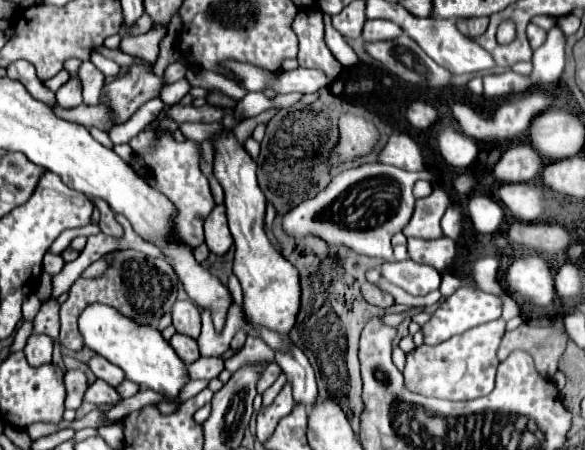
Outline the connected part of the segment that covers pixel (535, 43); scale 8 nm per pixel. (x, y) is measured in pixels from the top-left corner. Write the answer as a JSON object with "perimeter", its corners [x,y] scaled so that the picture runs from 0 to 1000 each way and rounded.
{"perimeter":[[[904,51],[904,60],[901,60],[901,82],[904,82],[908,104],[911,104],[911,109],[921,109],[921,104],[932,96],[935,73],[932,73],[925,60],[918,60],[918,56]]]}

